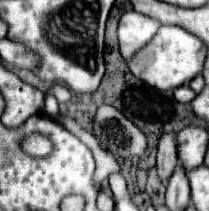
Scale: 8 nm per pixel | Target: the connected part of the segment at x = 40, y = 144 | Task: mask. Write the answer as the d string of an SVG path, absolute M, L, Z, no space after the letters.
M33 133L22 141L23 150L34 158L46 158L53 149L52 142L37 133Z

